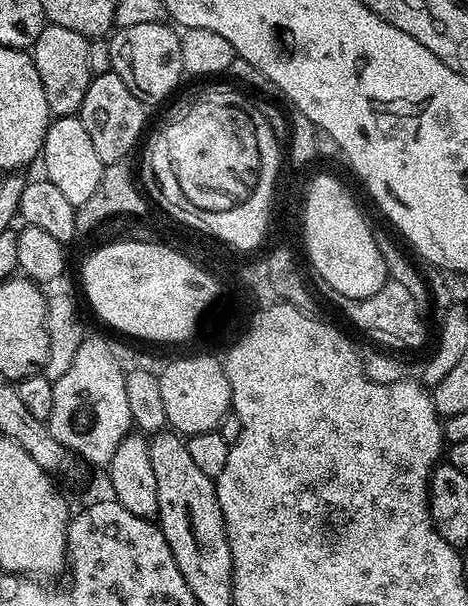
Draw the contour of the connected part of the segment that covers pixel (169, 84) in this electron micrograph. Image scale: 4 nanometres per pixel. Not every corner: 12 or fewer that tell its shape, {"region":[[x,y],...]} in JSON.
{"region":[[166,22],[118,28],[112,71],[142,101],[184,80],[181,35]]}

